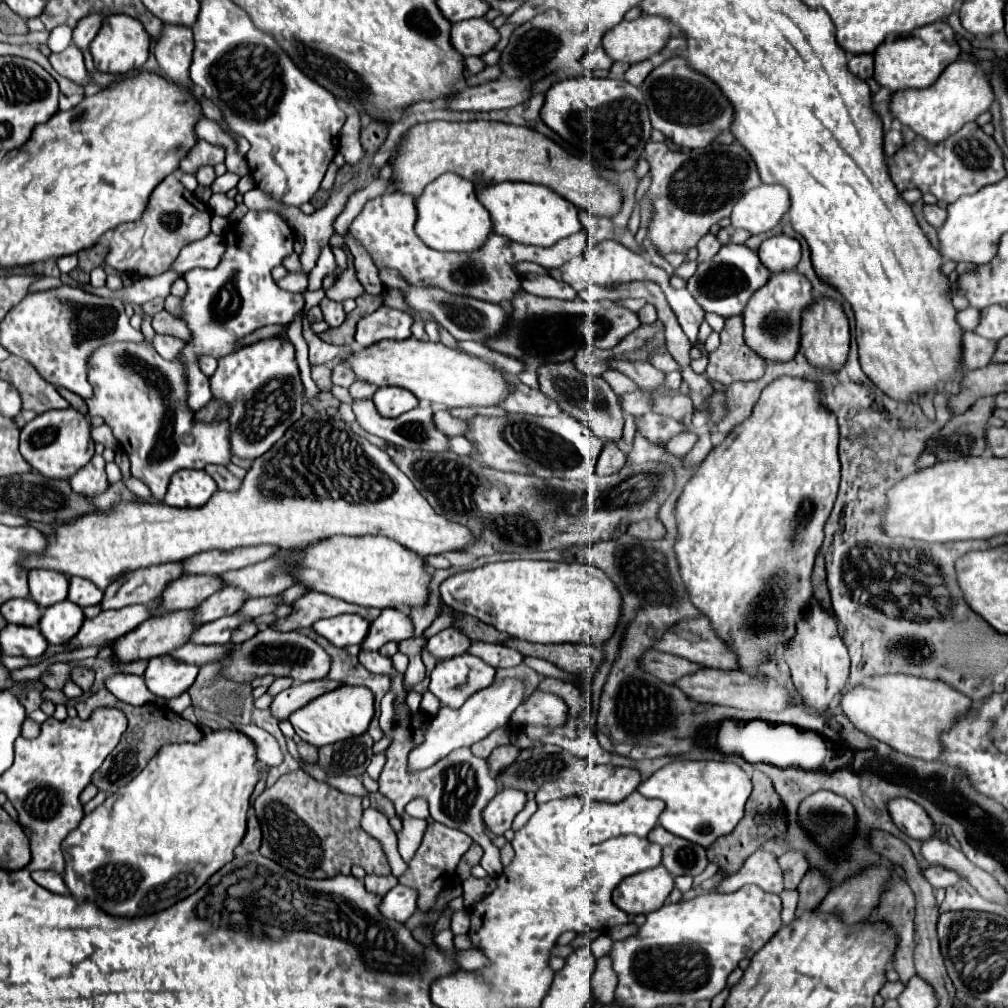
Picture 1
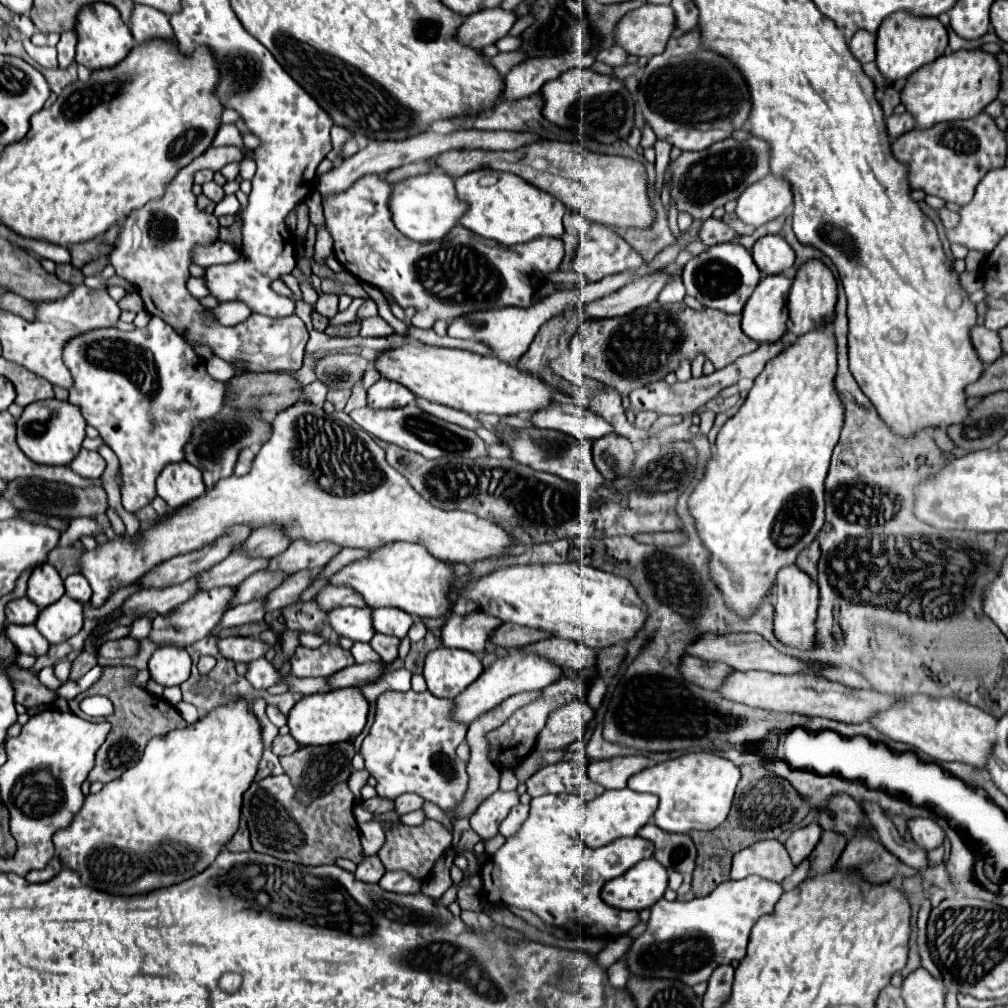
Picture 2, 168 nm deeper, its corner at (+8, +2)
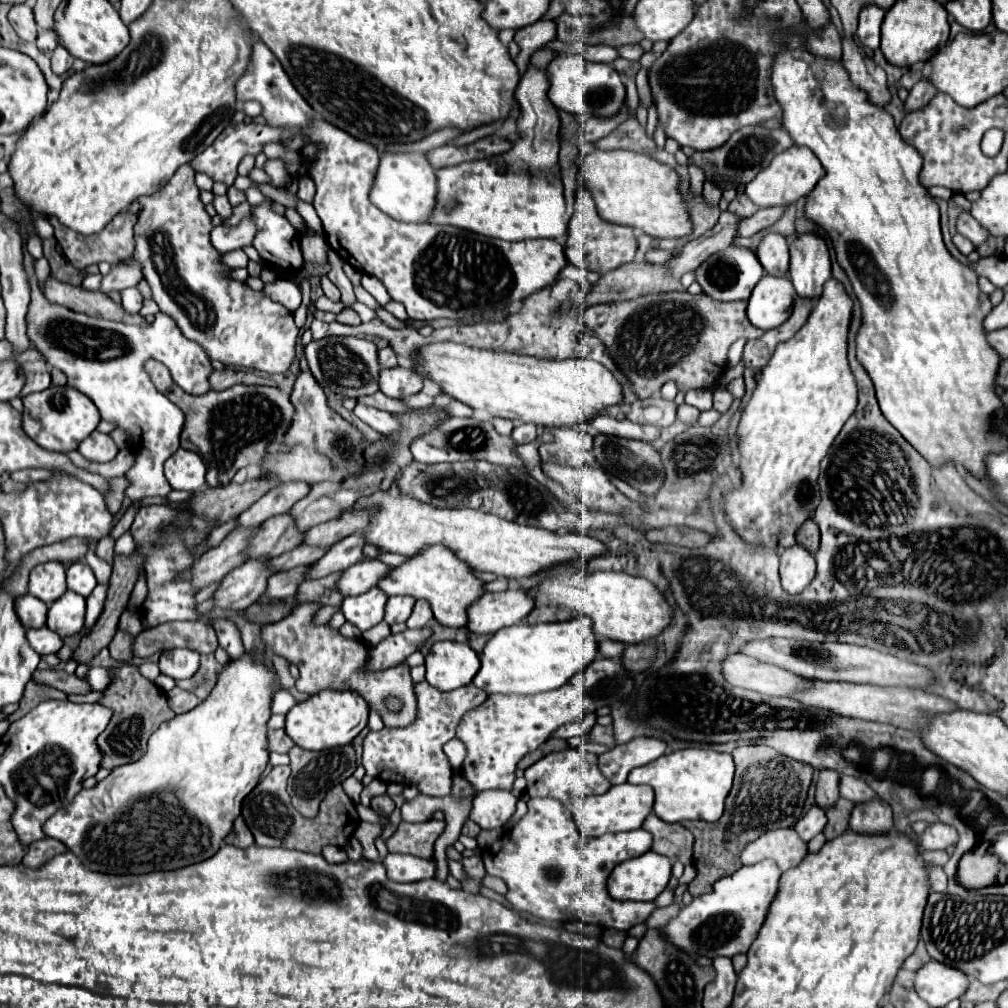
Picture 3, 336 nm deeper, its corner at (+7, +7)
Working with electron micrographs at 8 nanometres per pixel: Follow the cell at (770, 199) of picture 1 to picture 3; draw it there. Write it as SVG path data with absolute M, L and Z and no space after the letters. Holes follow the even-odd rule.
M791 146L789 150L777 154L771 164L757 174L747 186L745 186L745 194L749 196L749 200L753 200L755 206L759 208L773 208L773 206L787 206L797 202L799 198L803 198L805 194L811 192L811 188L817 184L817 180L825 174L821 162L817 160L817 156L809 150L809 148L797 148Z

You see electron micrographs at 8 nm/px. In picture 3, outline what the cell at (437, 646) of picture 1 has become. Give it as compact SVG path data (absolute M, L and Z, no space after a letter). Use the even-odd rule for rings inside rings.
M511 586L505 592L483 594L477 602L473 602L467 608L467 630L473 634L495 634L505 626L513 626L521 622L533 610L533 606L535 606L533 600L529 600L529 596L519 586Z

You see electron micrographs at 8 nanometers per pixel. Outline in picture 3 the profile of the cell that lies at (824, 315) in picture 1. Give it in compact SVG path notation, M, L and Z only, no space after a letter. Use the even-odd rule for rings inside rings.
M801 234L791 244L791 266L789 266L789 278L795 286L795 292L799 298L817 300L823 294L823 286L827 280L831 280L831 260L827 244L817 234Z

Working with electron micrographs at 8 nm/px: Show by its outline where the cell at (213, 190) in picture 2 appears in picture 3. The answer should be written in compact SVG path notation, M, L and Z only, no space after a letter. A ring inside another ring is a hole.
M215 194L215 198L213 198L213 206L215 206L217 214L219 214L223 220L231 216L231 204L229 204L227 196L217 196L217 194Z

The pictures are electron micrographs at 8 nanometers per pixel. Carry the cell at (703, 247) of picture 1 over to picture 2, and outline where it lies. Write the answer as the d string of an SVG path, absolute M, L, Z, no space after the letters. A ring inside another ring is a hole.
M714 217L704 221L704 225L700 227L700 241L706 243L708 247L710 245L718 245L718 243L728 243L736 235L738 233L732 227L728 227L722 219L714 219Z

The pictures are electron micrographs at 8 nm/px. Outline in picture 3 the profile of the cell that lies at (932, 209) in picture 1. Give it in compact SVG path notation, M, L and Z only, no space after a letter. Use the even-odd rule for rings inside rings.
M961 212L957 216L957 232L963 234L965 238L969 238L975 246L979 246L981 242L985 242L989 238L989 234L985 232L985 228L981 228L977 224L977 220L973 220L973 216L969 212Z

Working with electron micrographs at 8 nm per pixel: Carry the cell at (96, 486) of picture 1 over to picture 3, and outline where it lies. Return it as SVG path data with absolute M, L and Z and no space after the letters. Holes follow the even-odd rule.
M91 432L77 448L87 460L93 460L93 462L109 462L115 458L117 454L117 446L113 444L113 440L107 436L107 434L101 434L101 432Z

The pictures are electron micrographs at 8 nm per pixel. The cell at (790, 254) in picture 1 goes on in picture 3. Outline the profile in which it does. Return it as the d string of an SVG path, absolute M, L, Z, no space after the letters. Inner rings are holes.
M765 234L755 250L765 272L771 276L787 276L789 270L789 242L781 234Z

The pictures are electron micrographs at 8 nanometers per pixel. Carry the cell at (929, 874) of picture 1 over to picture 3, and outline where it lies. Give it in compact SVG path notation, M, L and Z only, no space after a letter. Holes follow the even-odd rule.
M881 798L873 804L857 804L851 812L849 826L857 834L889 834L893 830L891 808Z

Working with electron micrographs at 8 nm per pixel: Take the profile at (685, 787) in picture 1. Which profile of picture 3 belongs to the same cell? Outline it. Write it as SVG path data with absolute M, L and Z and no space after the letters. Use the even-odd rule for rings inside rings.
M685 748L639 766L629 772L629 784L649 784L655 790L655 814L665 822L705 820L717 822L723 816L723 802L733 784L735 764L731 754L707 748Z

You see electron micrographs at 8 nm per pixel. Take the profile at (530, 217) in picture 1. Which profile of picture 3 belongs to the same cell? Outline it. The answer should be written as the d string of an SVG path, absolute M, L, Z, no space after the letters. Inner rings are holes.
M529 68L529 72L521 78L519 88L515 90L515 100L519 104L517 132L521 132L525 140L503 154L507 168L487 158L437 170L439 194L433 224L451 224L509 242L559 238L567 232L567 224L563 220L563 184L557 170L557 128L561 122L555 106L547 98L547 90L547 72Z

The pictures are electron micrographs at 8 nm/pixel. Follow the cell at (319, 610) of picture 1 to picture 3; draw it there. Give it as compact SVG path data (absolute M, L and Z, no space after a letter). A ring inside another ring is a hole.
M379 560L357 562L341 574L341 578L337 580L337 590L341 592L343 598L347 598L347 594L363 594L371 590L377 584L377 580L385 576L387 570L389 566Z

